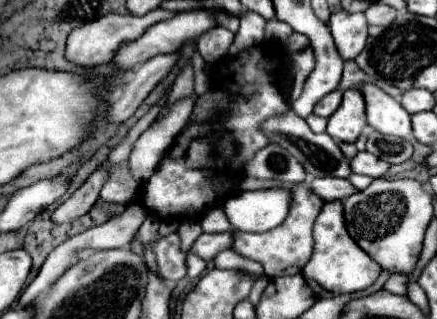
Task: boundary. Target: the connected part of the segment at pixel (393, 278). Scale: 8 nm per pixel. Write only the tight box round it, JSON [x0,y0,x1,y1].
[383,274,409,294]

